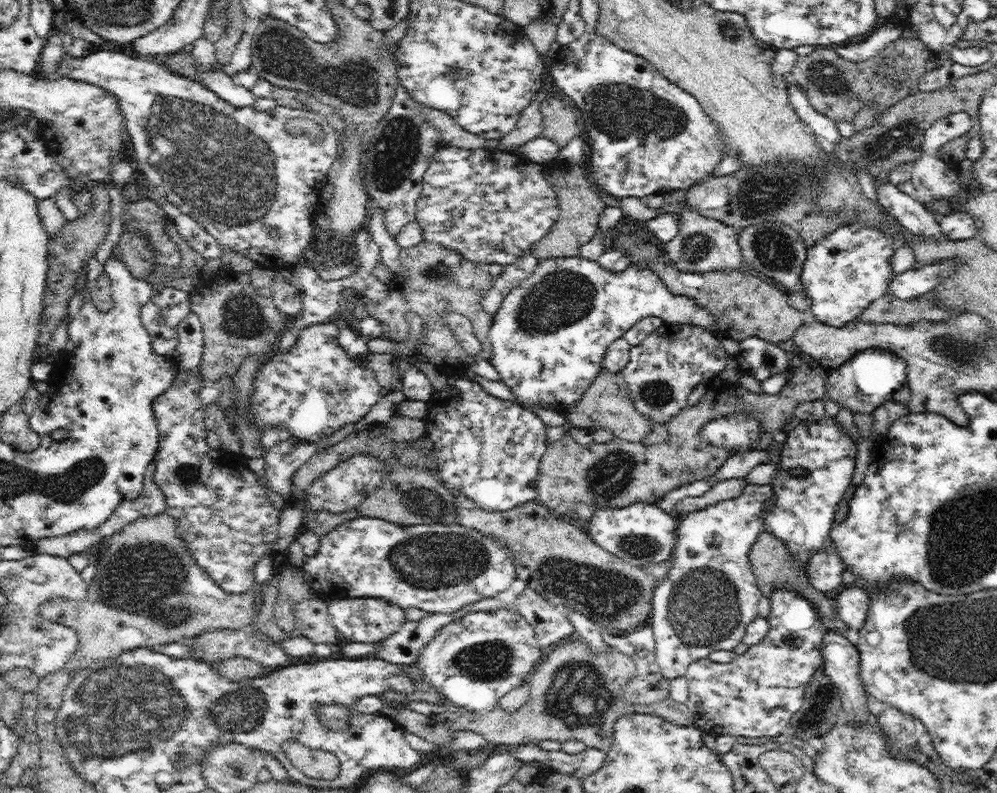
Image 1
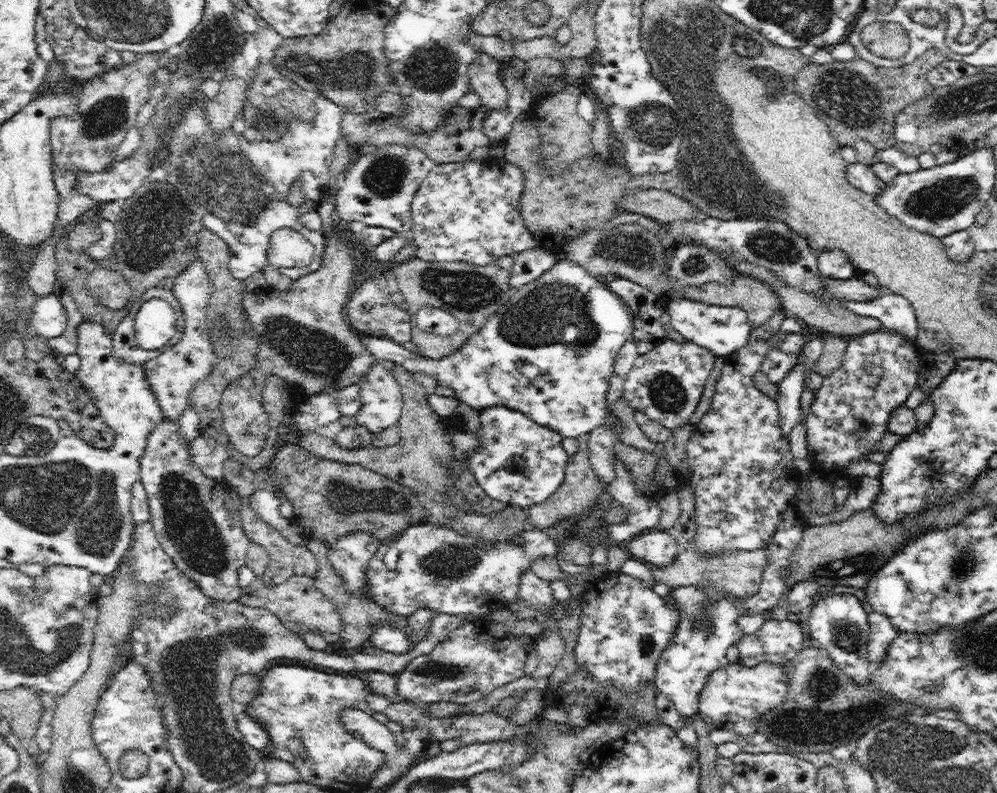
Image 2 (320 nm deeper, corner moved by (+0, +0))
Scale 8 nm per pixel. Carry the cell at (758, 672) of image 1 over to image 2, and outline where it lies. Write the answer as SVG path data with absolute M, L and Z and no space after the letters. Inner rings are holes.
M739 662L729 663L709 675L706 686L702 686L698 696L698 713L704 721L716 728L734 730L744 737L752 737L757 732L757 720L766 711L780 706L787 693L788 662L786 665L761 663L746 667Z

